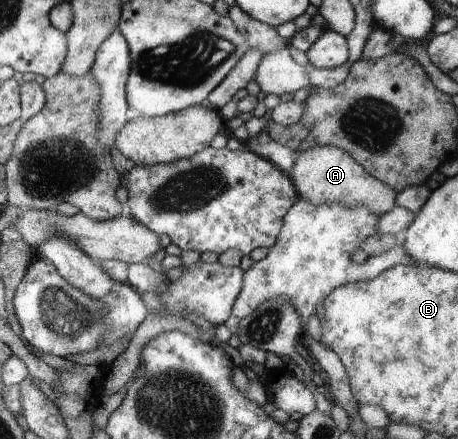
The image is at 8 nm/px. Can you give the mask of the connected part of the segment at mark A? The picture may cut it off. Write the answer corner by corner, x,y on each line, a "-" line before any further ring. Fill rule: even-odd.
316,144
314,147
302,150
290,171
290,178
297,187
298,195
313,204
326,202
340,202
347,206
366,204
381,217
397,206
397,191
370,175
366,168
350,155
350,152
338,146

